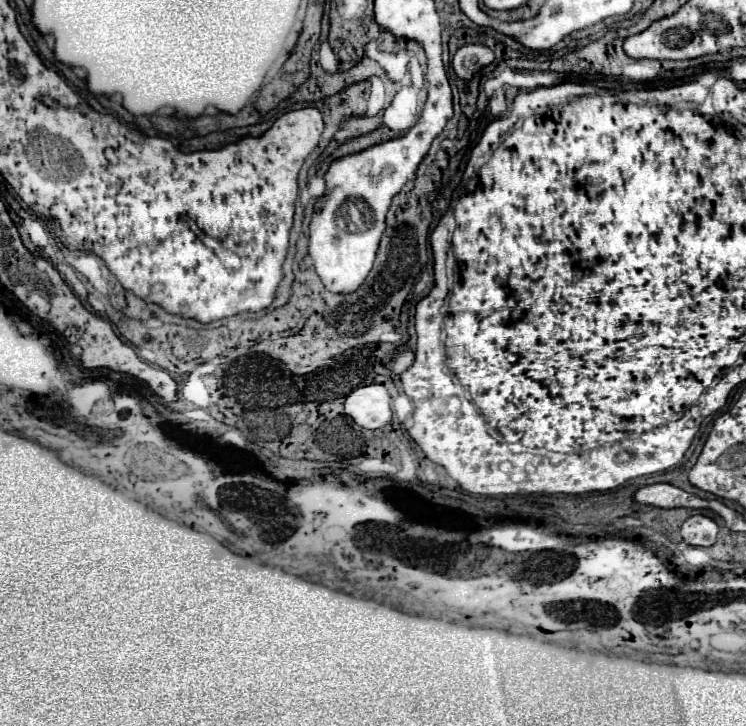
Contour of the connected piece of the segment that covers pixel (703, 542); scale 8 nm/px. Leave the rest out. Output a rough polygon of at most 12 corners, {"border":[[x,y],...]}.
{"border":[[704,515],[688,517],[682,541],[710,547],[718,525]]}

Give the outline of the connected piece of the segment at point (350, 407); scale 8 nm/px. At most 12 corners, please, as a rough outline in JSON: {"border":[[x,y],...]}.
{"border":[[366,385],[346,397],[346,415],[364,429],[392,421],[390,393]]}

